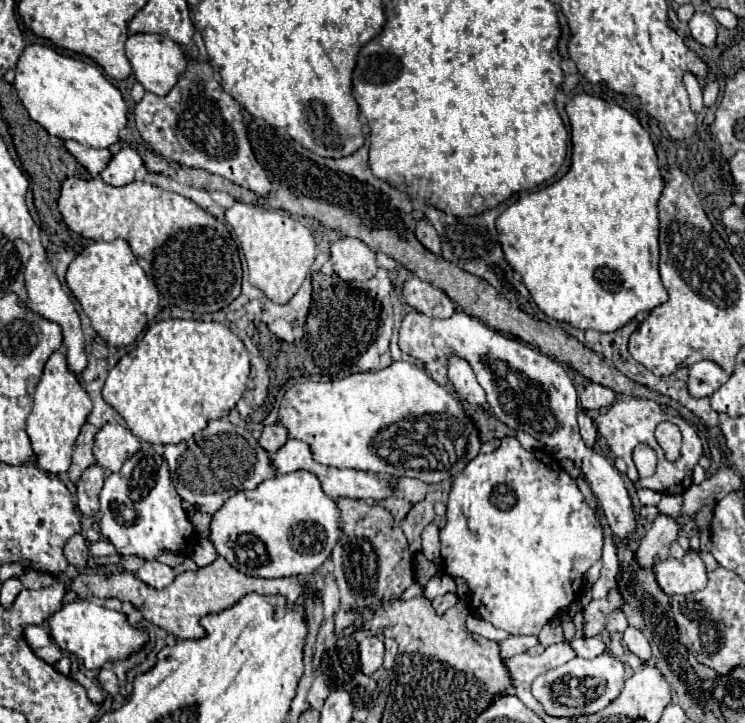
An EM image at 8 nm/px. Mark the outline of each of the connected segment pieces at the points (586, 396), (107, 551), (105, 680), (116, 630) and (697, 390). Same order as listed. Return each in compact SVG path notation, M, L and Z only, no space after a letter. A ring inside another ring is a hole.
M588 384L580 394L582 410L598 410L602 406L612 406L614 400L616 400L616 392L600 384Z
M98 540L90 544L90 553L93 556L110 556L116 554L116 550L112 548L112 544L108 544L108 540Z
M102 668L100 670L100 674L98 674L98 680L100 680L100 684L102 684L102 688L108 692L108 694L118 694L120 692L120 686L118 686L118 678L116 678L116 674L114 674L114 670L110 670L110 668Z
M88 600L64 604L62 610L56 612L56 616L52 616L52 620L46 620L46 624L50 626L52 640L64 652L70 652L78 660L82 660L88 670L100 670L106 662L124 660L148 644L148 634L140 628L134 628L124 612L108 610Z
M700 360L690 366L688 392L692 398L712 396L722 384L728 382L728 374L712 360Z

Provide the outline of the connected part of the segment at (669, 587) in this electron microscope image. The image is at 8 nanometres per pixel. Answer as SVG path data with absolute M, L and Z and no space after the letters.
M688 552L684 558L666 558L654 564L658 586L668 594L690 594L706 586L706 568L696 552Z

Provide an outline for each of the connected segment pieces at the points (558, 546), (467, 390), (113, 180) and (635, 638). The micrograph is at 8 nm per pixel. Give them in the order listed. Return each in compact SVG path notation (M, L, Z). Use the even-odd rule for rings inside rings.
M504 438L500 448L492 454L480 454L476 456L466 468L464 472L460 472L460 476L454 478L452 490L450 490L450 498L448 498L448 512L446 512L446 526L440 530L440 544L442 544L442 564L444 564L444 572L450 578L462 578L470 590L470 604L474 606L474 612L478 616L482 616L486 622L490 622L496 628L506 630L508 634L534 634L538 636L538 632L542 630L544 624L548 624L560 610L572 606L582 592L582 580L586 570L602 558L602 546L604 546L604 534L602 534L602 526L598 522L598 518L594 516L592 508L586 504L582 492L578 490L576 482L570 478L570 474L566 470L562 470L558 464L544 464L536 458L534 452L522 448L522 444L516 438Z
M450 354L450 358L448 358L448 380L450 380L456 394L462 400L466 400L470 404L478 404L484 410L490 410L488 404L486 404L484 390L478 384L476 374L474 374L472 366L468 364L468 360L464 360L464 358L456 356L456 354Z
M124 146L112 156L112 160L102 170L100 176L110 186L126 186L134 180L134 174L140 168L142 168L142 158L138 156L138 152Z
M628 626L626 632L624 632L624 644L628 646L628 650L632 654L636 654L642 662L646 662L650 658L650 642L644 640L644 636L640 634L638 628L632 628Z

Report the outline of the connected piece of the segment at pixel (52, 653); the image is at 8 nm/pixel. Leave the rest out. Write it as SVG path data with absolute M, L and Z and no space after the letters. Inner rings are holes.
M50 644L50 646L44 646L44 648L38 648L34 654L36 654L40 660L48 662L48 664L56 664L56 662L62 658L62 652L60 652L60 648L58 648L56 644Z

